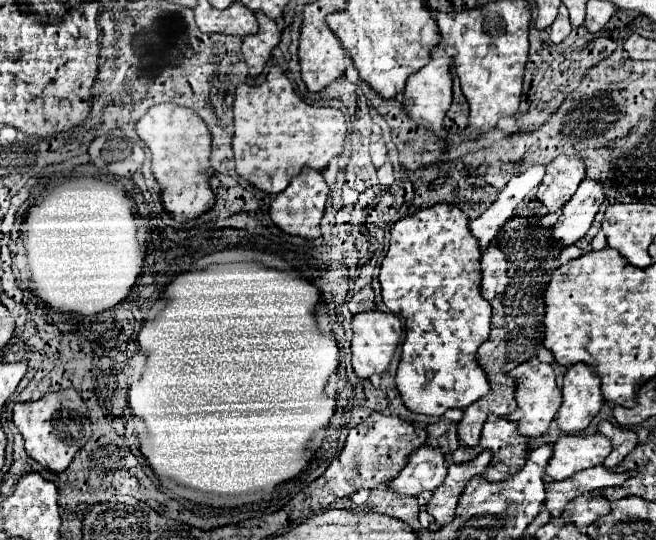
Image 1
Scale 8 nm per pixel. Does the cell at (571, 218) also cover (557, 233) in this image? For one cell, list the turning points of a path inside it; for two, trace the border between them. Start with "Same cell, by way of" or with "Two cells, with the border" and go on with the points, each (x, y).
Same cell, by way of (567, 228)

